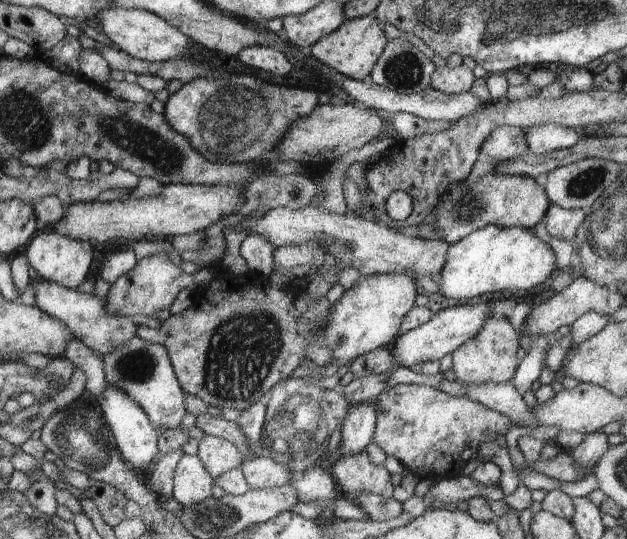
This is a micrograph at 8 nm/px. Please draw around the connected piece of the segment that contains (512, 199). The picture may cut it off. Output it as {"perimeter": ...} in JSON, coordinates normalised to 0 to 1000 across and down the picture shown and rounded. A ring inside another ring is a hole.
{"perimeter":[[[777,321],[758,340],[742,336],[721,340],[718,353],[708,354],[697,375],[692,427],[699,443],[727,451],[764,423],[778,417],[797,421],[853,421],[871,401],[879,369],[852,328]]]}

